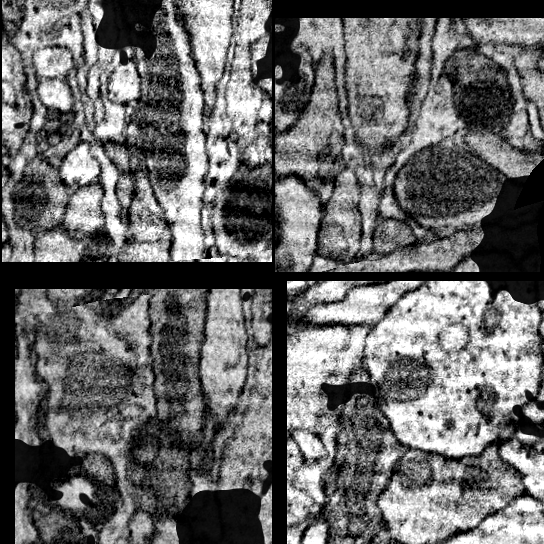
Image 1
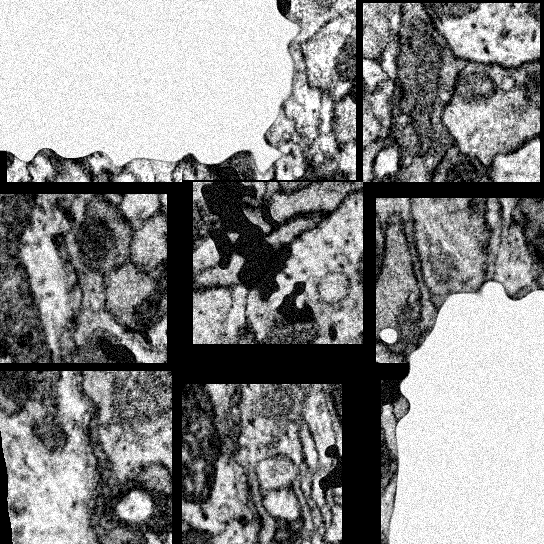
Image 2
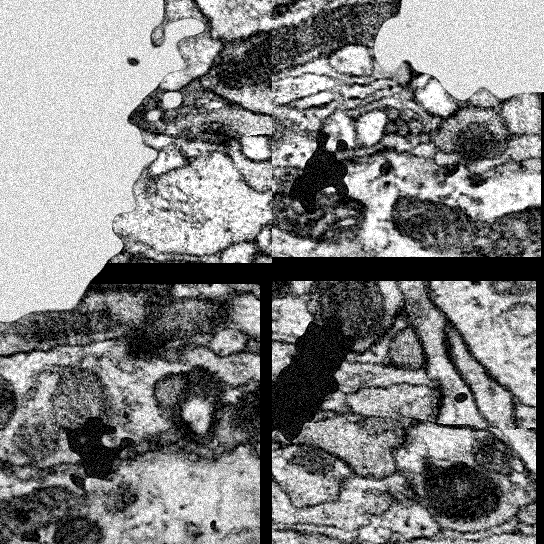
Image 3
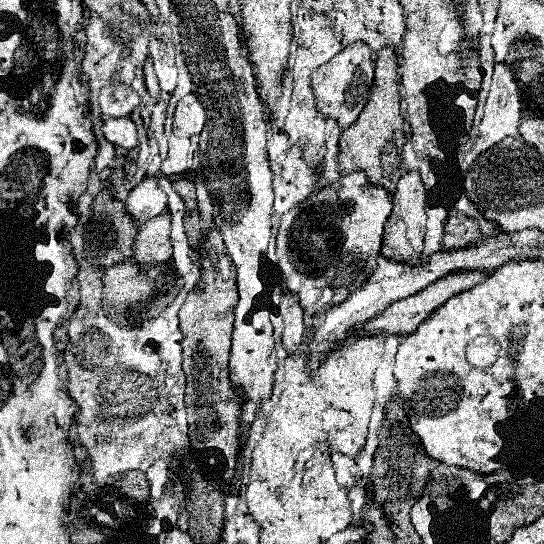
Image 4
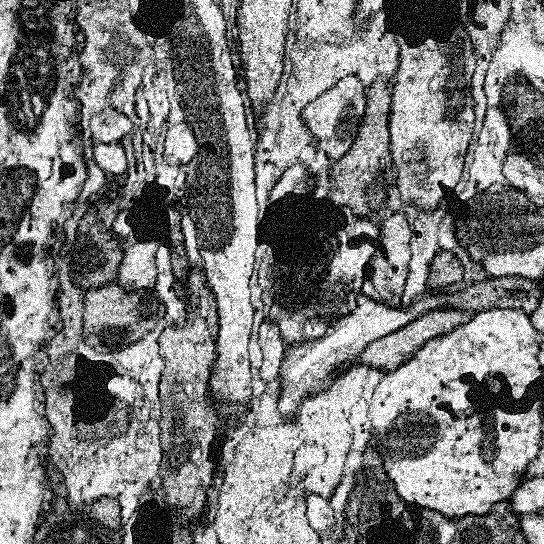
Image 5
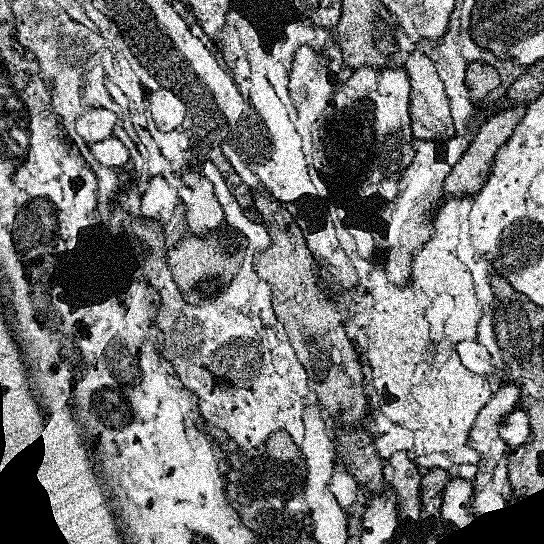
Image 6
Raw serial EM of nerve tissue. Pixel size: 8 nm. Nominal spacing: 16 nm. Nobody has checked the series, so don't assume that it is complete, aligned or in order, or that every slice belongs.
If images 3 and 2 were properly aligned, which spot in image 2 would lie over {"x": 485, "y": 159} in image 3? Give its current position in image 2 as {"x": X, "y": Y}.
{"x": 79, "y": 248}

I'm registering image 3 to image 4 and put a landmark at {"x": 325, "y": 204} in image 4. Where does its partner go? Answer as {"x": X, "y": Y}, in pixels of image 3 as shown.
{"x": 426, "y": 485}

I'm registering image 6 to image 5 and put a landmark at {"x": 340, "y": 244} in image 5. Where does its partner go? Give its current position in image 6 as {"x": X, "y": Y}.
{"x": 375, "y": 104}

